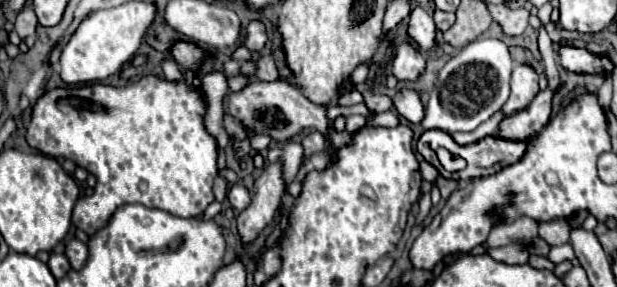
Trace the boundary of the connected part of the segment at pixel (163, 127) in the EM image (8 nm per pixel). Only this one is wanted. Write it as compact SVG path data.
M145 75L137 83L125 87L95 83L87 87L53 89L33 107L27 143L49 157L71 159L97 177L93 199L85 197L73 209L73 225L87 235L101 231L113 213L129 203L141 203L175 217L191 219L199 217L213 201L211 185L217 177L217 141L205 129L205 113L207 105L203 95L187 79L167 81L159 75Z

